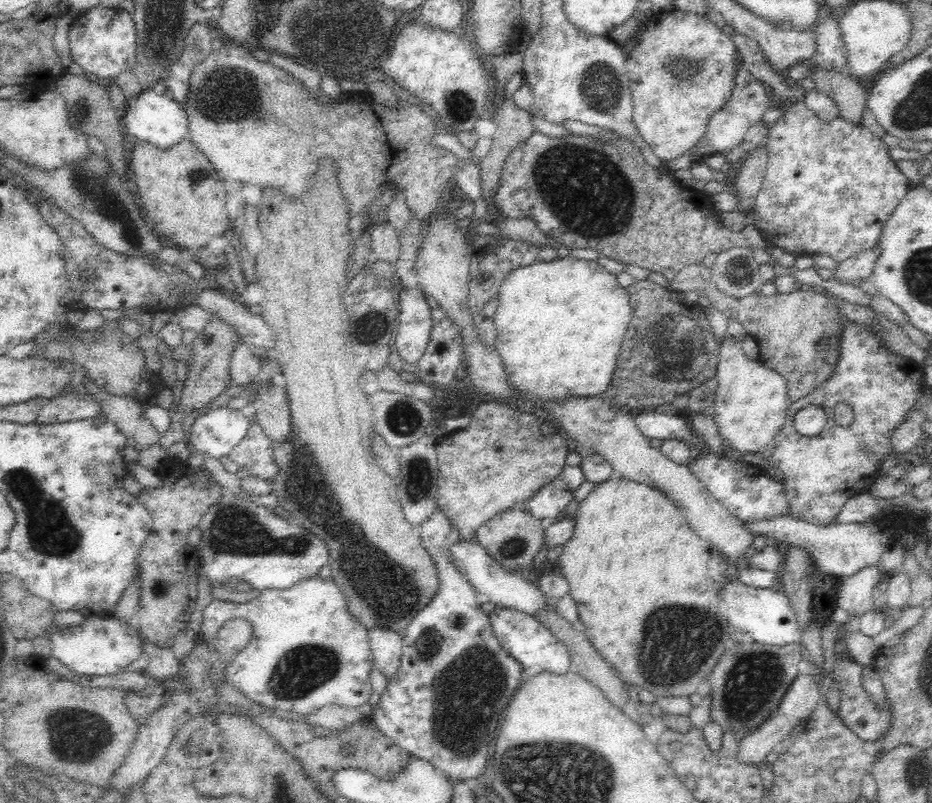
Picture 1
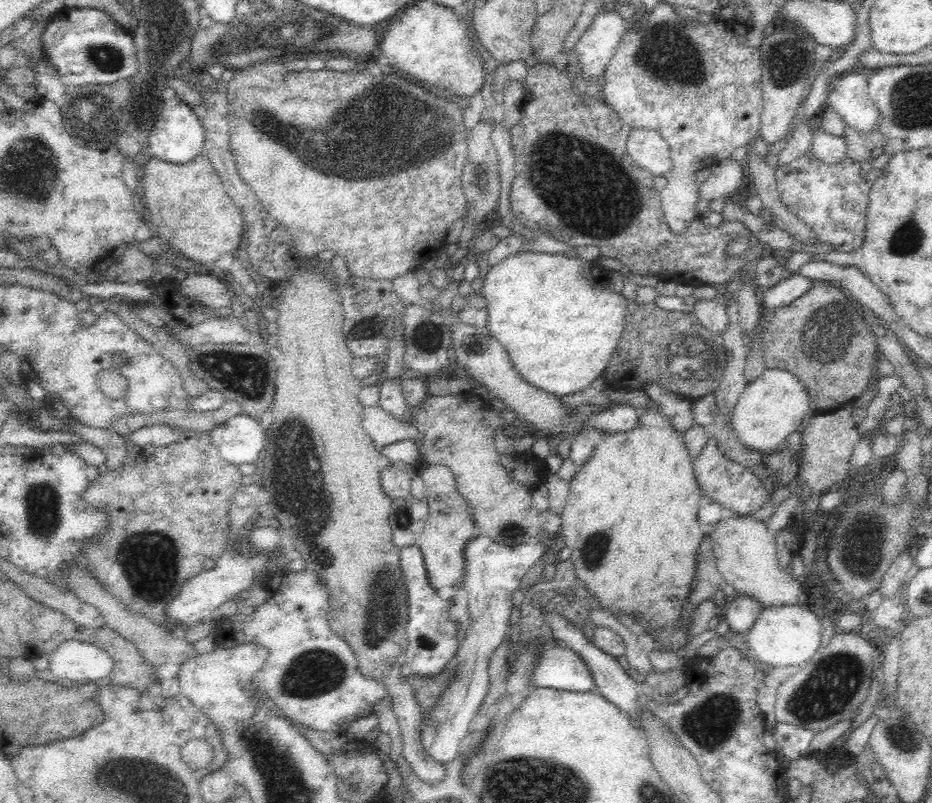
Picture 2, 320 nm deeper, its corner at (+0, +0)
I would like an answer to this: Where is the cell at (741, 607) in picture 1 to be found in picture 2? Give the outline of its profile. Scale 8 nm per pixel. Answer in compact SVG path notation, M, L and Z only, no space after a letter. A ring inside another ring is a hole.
M804 603L763 608L756 617L753 627L748 631L746 649L749 649L760 662L770 664L774 669L798 666L800 668L814 658L817 650L822 646L821 617Z

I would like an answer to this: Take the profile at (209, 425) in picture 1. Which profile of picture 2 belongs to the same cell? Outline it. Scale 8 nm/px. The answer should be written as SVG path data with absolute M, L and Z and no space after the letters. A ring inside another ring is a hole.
M248 413L220 423L209 435L220 457L230 464L254 464L262 457L266 430L262 428L260 420Z

